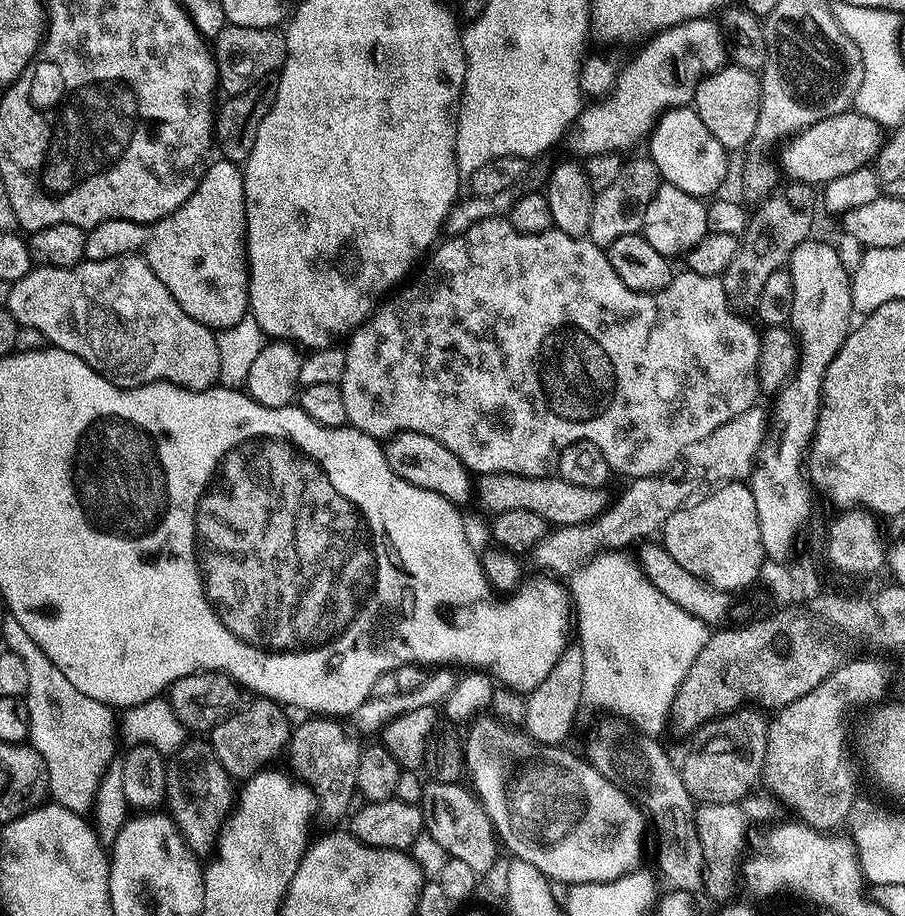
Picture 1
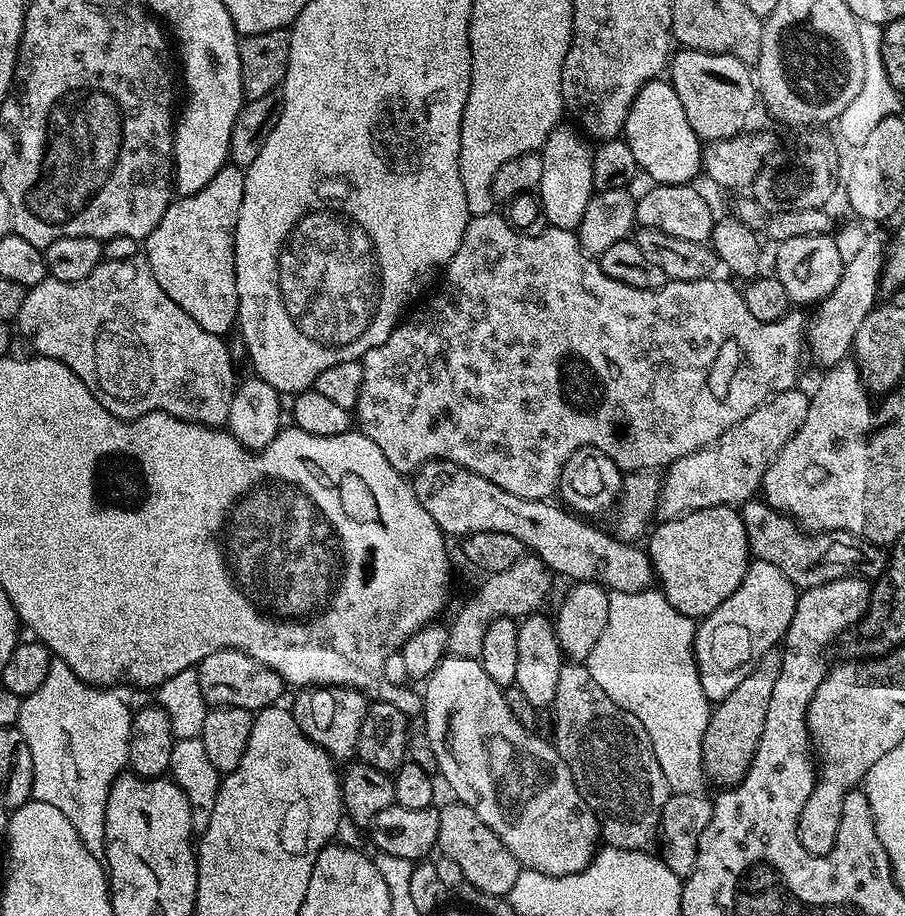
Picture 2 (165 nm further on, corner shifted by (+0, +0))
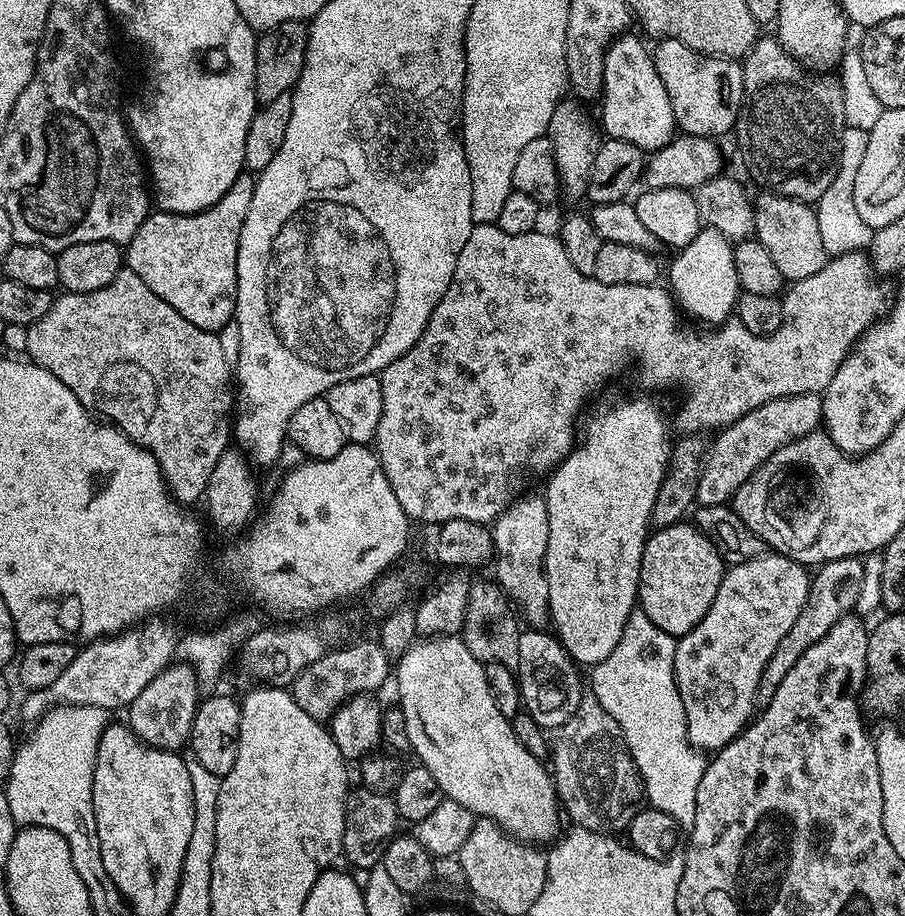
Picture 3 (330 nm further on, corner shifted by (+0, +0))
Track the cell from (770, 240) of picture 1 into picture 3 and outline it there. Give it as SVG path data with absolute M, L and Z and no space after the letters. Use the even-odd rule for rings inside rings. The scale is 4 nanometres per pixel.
M761 35L743 57L744 100L734 137L744 151L748 176L760 190L815 205L833 181L838 166L844 89L839 79L815 76L815 71L793 58L779 40L768 36Z

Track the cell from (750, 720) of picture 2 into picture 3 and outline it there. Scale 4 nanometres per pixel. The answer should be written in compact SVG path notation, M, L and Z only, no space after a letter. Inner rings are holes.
M859 556L831 560L819 565L811 573L802 614L798 614L794 626L790 626L790 630L786 630L782 642L778 642L774 654L770 654L770 662L766 662L766 666L762 670L760 688L757 690L755 698L757 705L767 706L774 690L778 686L782 686L782 678L786 678L786 674L790 674L794 662L798 662L798 658L802 658L802 654L806 654L806 650L810 650L810 646L814 646L814 642L819 642L830 630L830 626L834 626L834 622L838 622L855 609L858 594L862 590L863 577L864 562Z

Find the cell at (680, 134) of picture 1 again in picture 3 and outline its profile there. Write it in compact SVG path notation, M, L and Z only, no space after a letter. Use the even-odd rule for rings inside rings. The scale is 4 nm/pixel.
M632 35L616 37L604 55L604 87L598 100L598 120L605 137L630 142L651 154L674 139L676 119L674 110L670 110L666 86L662 86L662 78L658 78L651 51L647 47L644 49L643 42Z

